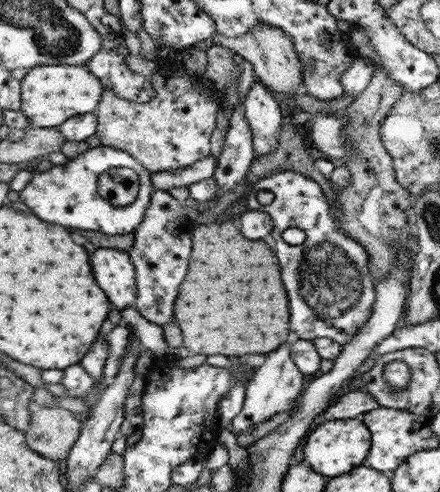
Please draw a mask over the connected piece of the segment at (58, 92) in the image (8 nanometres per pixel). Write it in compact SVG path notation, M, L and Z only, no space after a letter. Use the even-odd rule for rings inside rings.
M46 65L30 70L23 81L23 111L30 118L30 125L40 128L59 128L71 118L94 113L100 105L102 94L101 79L94 75L87 66Z

